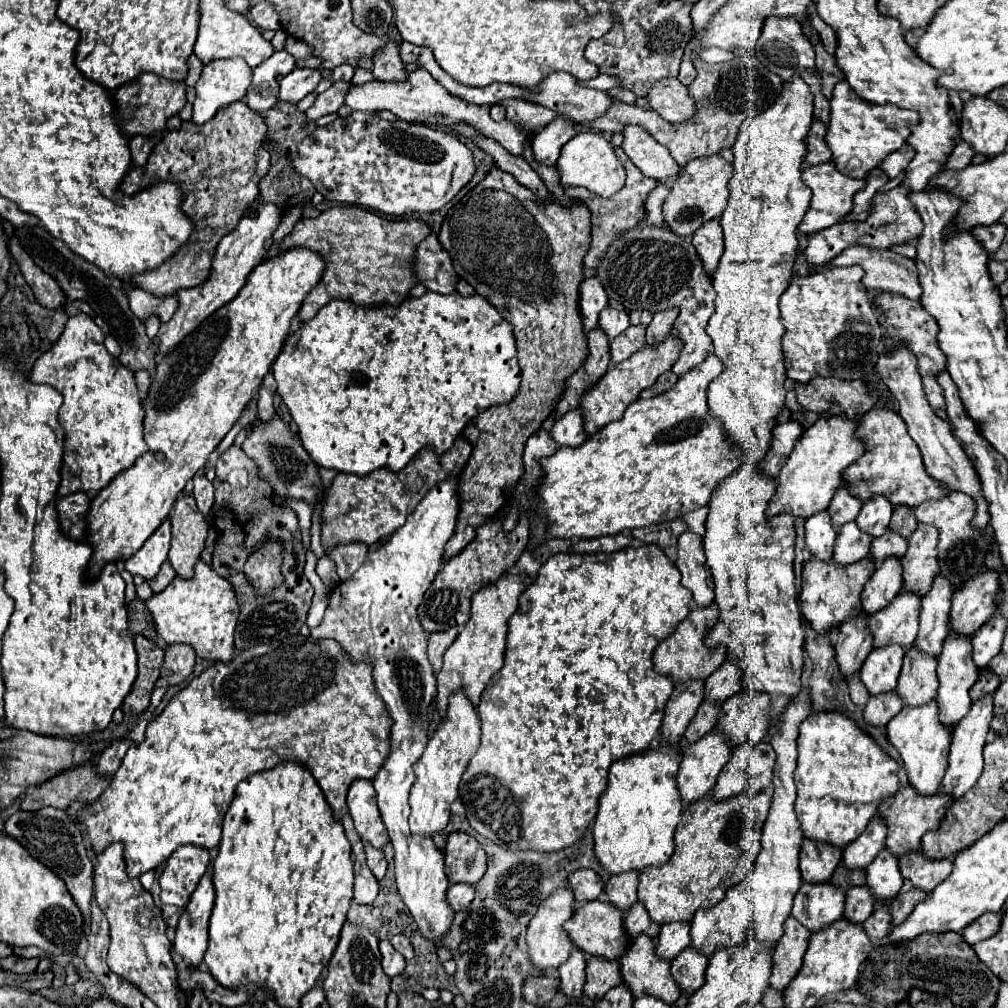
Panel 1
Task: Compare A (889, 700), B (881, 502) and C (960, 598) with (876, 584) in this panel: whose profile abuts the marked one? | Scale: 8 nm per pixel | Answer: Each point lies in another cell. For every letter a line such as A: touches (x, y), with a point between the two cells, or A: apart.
A: apart
B: apart
C: apart

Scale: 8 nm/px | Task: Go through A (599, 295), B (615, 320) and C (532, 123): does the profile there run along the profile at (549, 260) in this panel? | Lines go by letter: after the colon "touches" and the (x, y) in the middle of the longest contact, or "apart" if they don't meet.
A: touches (580, 310)
B: touches (604, 332)
C: apart

